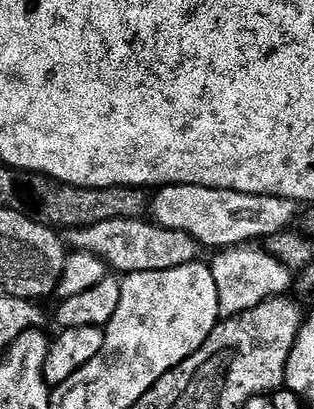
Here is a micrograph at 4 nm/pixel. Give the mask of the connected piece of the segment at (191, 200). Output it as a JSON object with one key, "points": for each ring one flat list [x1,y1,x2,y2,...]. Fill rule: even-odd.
{"points":[[168,183,166,187,158,188,149,203,149,211,154,222,160,223,165,229,187,232,204,248,215,247,214,249,226,249,247,245,252,241,263,241,276,235,278,231,288,230,294,224,291,222,294,219,296,222,297,219,295,207,297,207,296,200,282,199,276,195,254,195,253,193,221,189,220,187,202,187,201,185,185,185,184,183]]}

